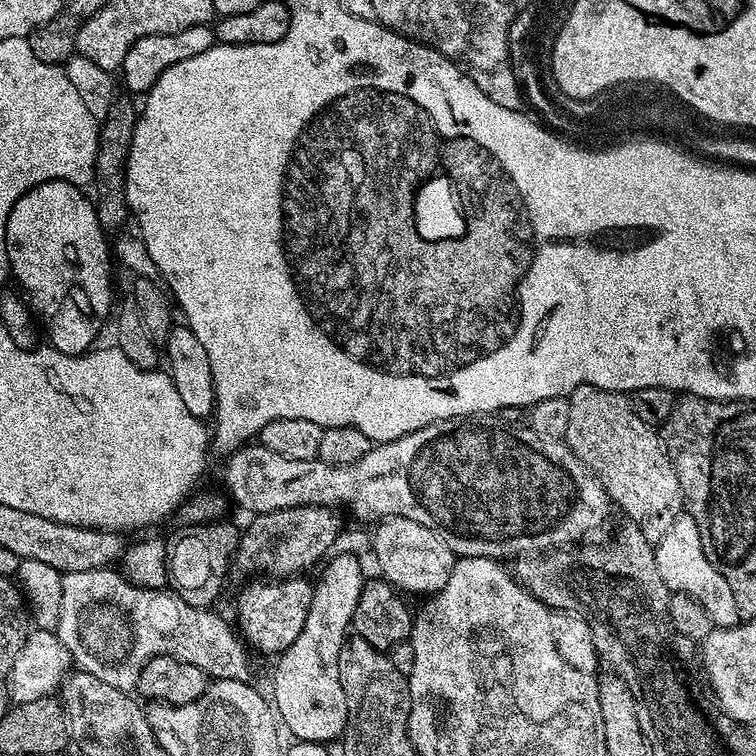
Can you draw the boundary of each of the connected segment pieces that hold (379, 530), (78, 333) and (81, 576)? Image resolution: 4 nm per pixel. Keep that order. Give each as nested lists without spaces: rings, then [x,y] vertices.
[[[390,516],[386,520],[379,521],[375,528],[376,532],[371,533],[370,552],[371,555],[376,555],[376,564],[380,567],[379,575],[393,588],[404,594],[409,594],[408,592],[435,594],[442,586],[446,586],[446,578],[450,578],[450,570],[455,566],[458,557],[450,550],[450,546],[446,546],[446,542],[442,542],[442,538],[438,538],[438,534],[434,534],[434,530],[426,530],[426,526],[418,522],[410,522],[410,518],[405,516]]]
[[[48,180],[46,183],[40,183],[38,186],[31,188],[30,191],[27,191],[26,194],[14,204],[14,209],[11,210],[10,218],[6,222],[6,254],[8,255],[8,266],[11,275],[14,277],[14,280],[16,276],[17,282],[28,291],[26,300],[30,305],[31,311],[35,313],[39,319],[40,316],[44,319],[44,328],[48,331],[47,343],[67,356],[79,356],[89,351],[89,349],[97,343],[96,335],[103,330],[104,323],[106,323],[107,320],[109,323],[110,313],[113,311],[112,264],[114,266],[114,260],[110,255],[110,244],[109,241],[104,241],[104,239],[106,239],[106,233],[99,224],[95,203],[89,197],[87,199],[83,192],[85,191],[79,185],[68,183],[65,180]]]
[[[109,566],[106,568],[99,568],[98,570],[82,570],[81,572],[65,572],[63,573],[62,584],[62,600],[61,600],[61,614],[58,615],[58,624],[55,630],[56,636],[62,642],[62,646],[66,646],[66,650],[72,655],[72,663],[79,671],[88,672],[94,678],[102,678],[102,682],[110,682],[110,686],[118,686],[118,690],[131,693],[136,687],[138,678],[142,674],[142,666],[146,666],[146,662],[153,660],[155,656],[172,656],[176,660],[182,662],[190,662],[190,666],[198,666],[198,670],[202,670],[212,680],[243,680],[249,679],[252,668],[248,665],[249,649],[233,628],[233,625],[223,620],[222,617],[216,613],[216,610],[209,610],[206,608],[195,608],[190,606],[190,602],[182,602],[182,598],[178,598],[175,592],[165,590],[164,588],[148,589],[143,588],[142,585],[132,584],[125,576],[123,571],[117,570],[115,567]]]

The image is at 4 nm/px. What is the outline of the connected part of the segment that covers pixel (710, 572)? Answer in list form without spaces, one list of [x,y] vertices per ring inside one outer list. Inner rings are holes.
[[[681,514],[678,518],[674,518],[670,530],[662,534],[662,538],[654,547],[658,574],[662,582],[666,582],[669,593],[681,592],[702,602],[702,610],[710,614],[710,622],[717,628],[732,628],[741,623],[742,617],[738,610],[738,602],[734,602],[734,594],[726,578],[722,578],[722,574],[718,574],[710,558],[706,558],[702,546],[702,534],[698,534],[698,522],[694,522],[692,516]]]

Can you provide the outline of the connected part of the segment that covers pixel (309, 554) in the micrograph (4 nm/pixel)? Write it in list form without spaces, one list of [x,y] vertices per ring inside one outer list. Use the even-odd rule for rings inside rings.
[[[299,504],[253,515],[248,529],[245,527],[240,533],[234,557],[235,571],[263,574],[268,578],[307,573],[311,564],[319,565],[336,548],[336,540],[342,531],[340,516],[337,509],[317,504]]]

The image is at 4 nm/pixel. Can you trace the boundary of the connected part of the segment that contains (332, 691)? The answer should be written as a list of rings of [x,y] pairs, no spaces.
[[[348,550],[337,551],[319,569],[320,577],[315,577],[312,585],[306,626],[302,626],[302,634],[298,634],[294,646],[279,653],[277,659],[280,661],[272,676],[274,712],[279,723],[283,727],[285,724],[289,734],[297,741],[327,745],[339,741],[344,734],[346,694],[338,674],[338,654],[344,641],[349,639],[352,615],[358,606],[358,594],[362,594],[366,579],[364,568],[356,556],[359,555]]]

